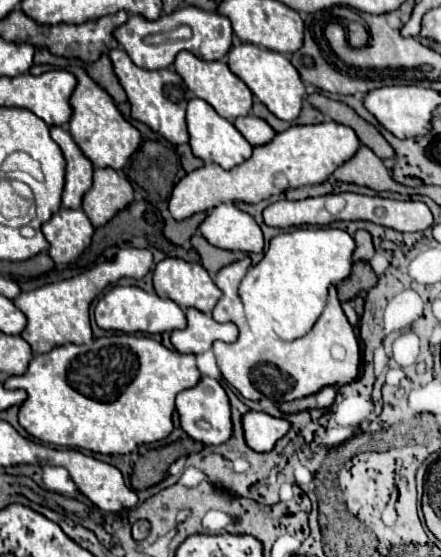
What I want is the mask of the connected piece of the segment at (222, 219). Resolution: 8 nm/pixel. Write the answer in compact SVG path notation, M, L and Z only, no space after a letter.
M219 204L213 208L199 230L211 244L223 250L263 252L265 246L259 224L235 204Z

